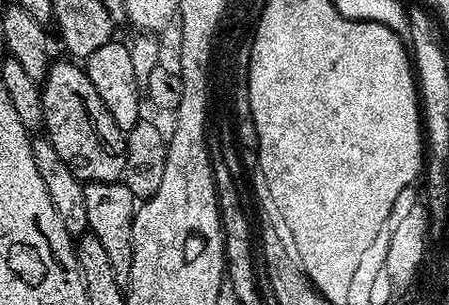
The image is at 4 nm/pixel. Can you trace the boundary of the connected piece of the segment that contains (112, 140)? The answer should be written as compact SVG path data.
M52 62L41 80L45 138L84 184L120 182L127 156L125 133L117 121L109 117L109 109L105 109L101 97L97 97L97 89L93 89L93 81L89 81L86 70L78 62L66 62Z

